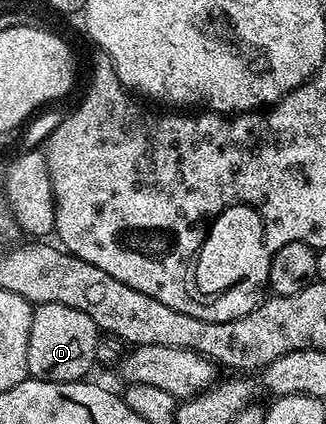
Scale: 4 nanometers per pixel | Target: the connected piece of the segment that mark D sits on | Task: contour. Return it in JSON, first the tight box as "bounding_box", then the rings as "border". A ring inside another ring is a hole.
{"bounding_box":[26,304,98,384],"border":[[[37,304],[32,310],[30,338],[26,346],[26,362],[29,377],[37,380],[53,380],[68,384],[71,380],[84,380],[92,364],[97,363],[96,341],[98,329],[82,310],[74,310],[61,304]]]}

